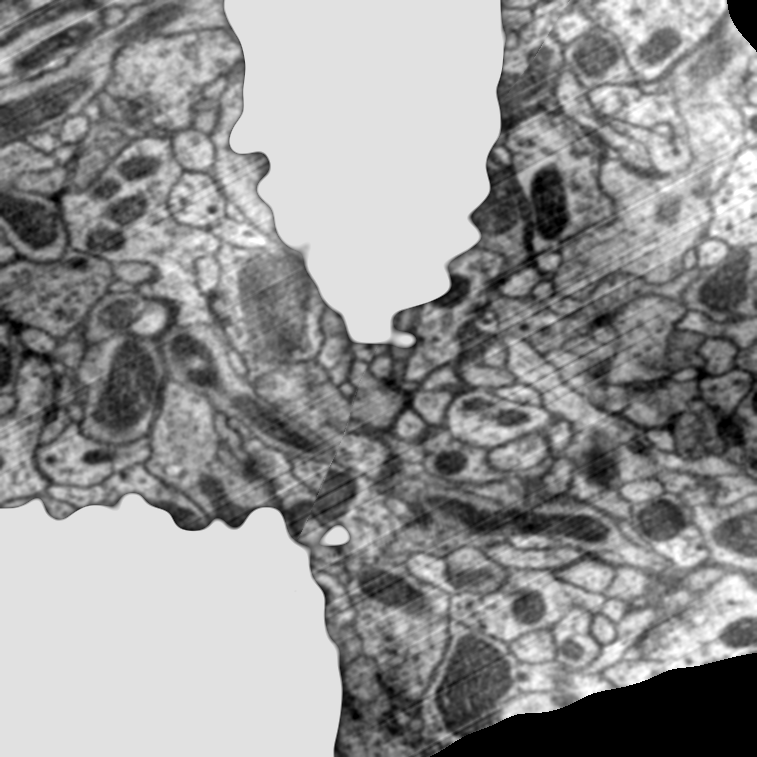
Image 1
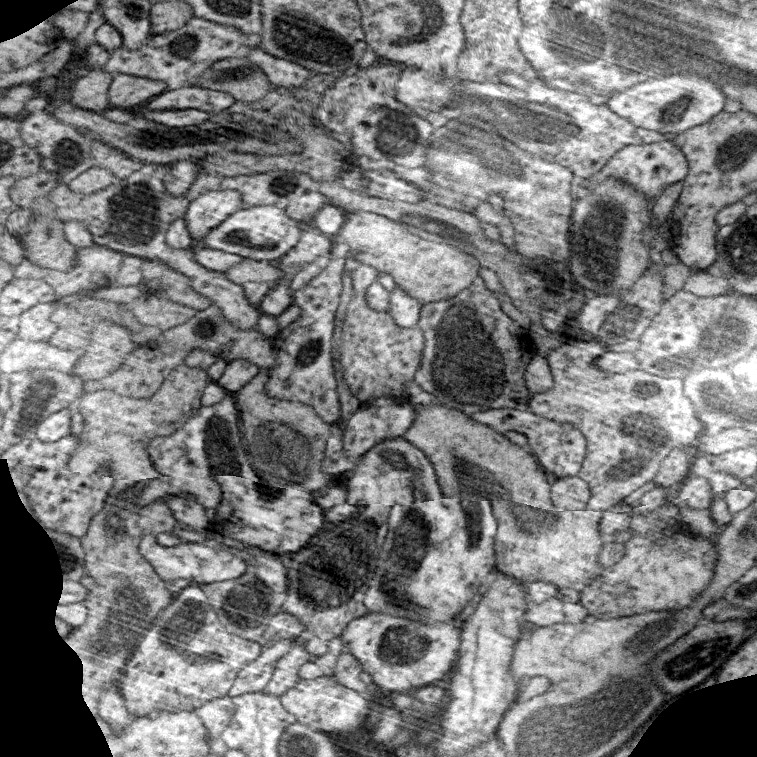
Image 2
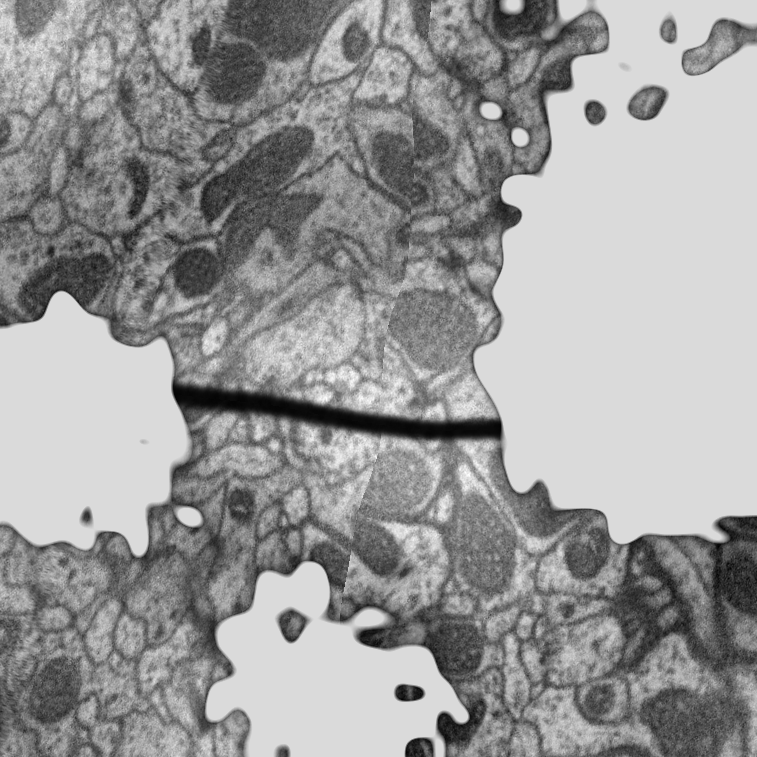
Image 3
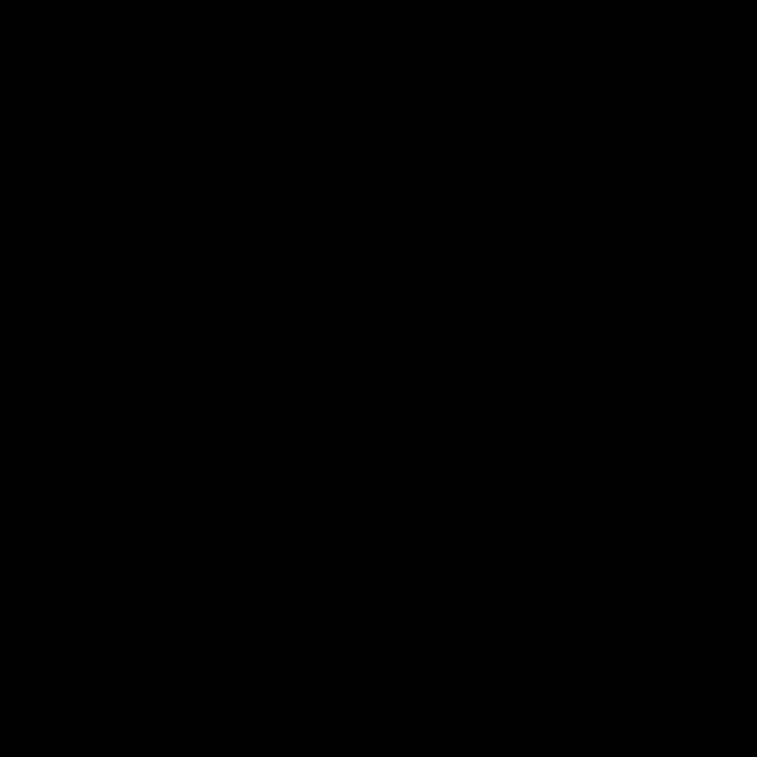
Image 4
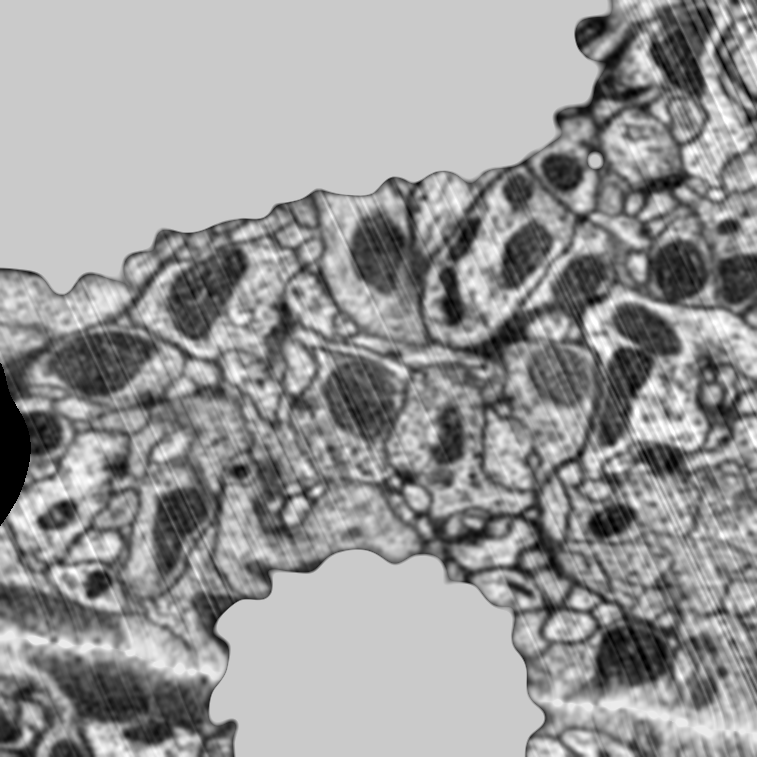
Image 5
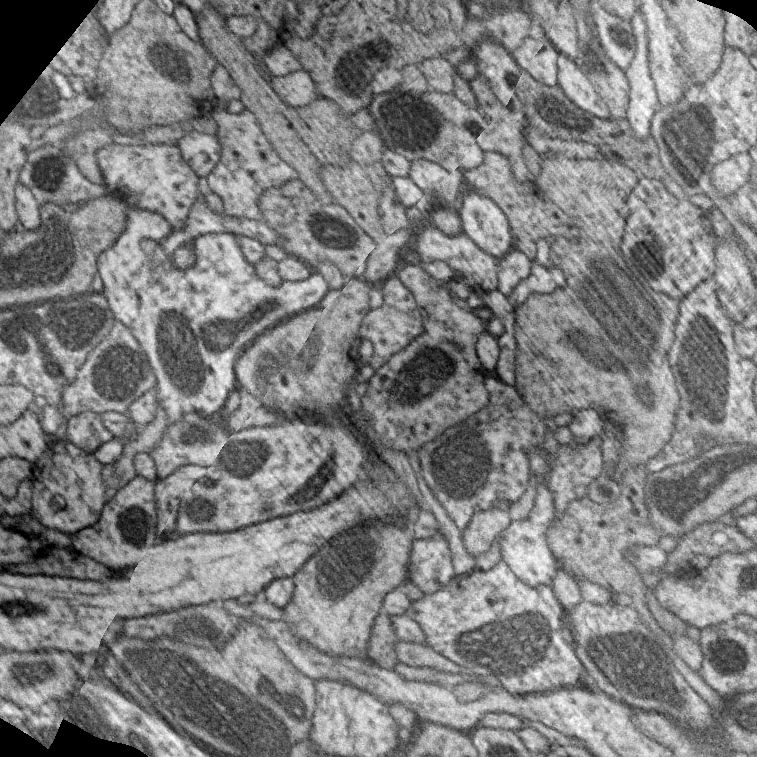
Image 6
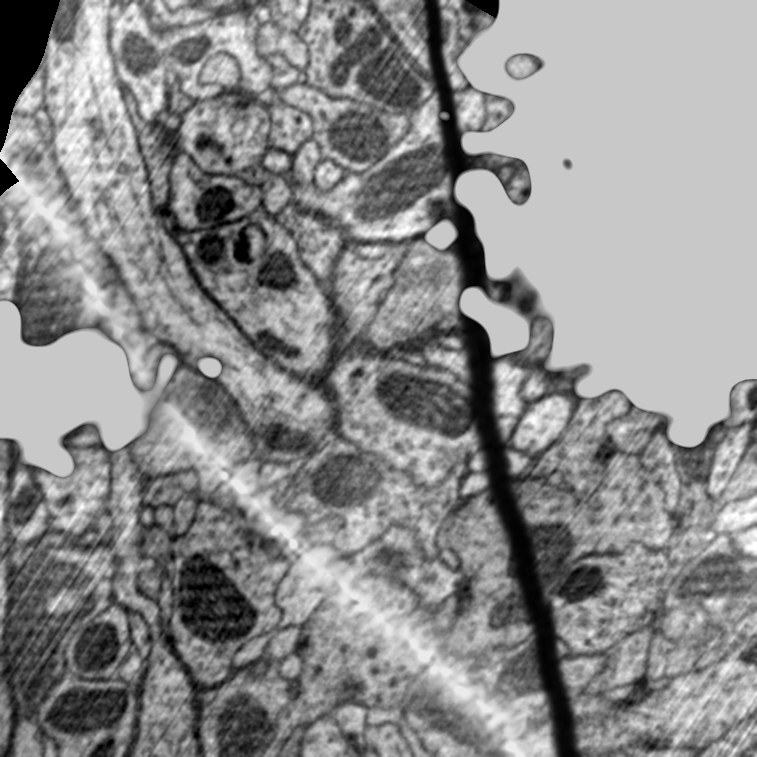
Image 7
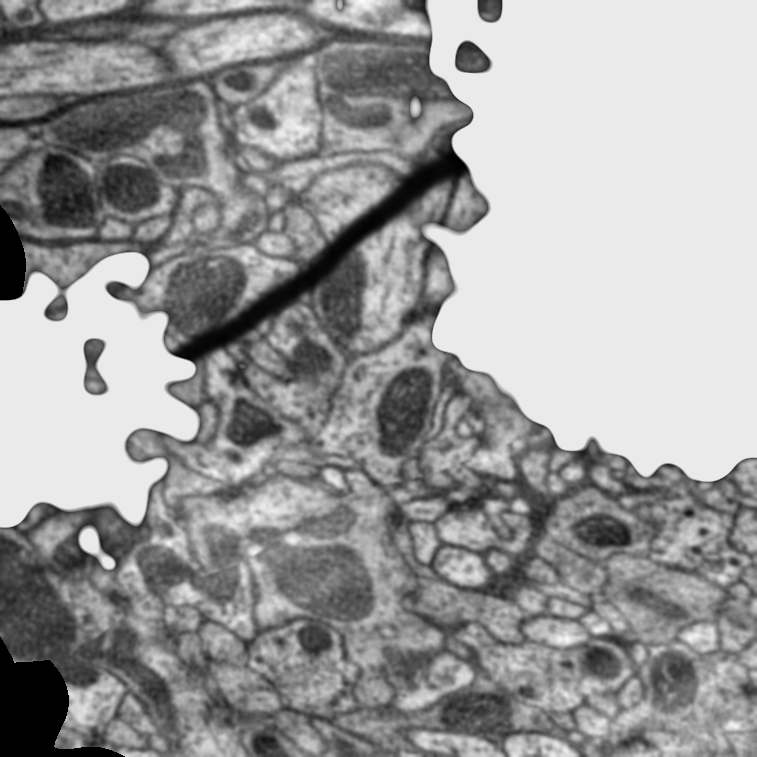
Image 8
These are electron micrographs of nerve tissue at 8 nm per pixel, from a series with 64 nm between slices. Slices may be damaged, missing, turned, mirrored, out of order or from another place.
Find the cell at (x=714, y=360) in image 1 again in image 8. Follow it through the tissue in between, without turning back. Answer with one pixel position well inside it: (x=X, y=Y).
(x=704, y=637)

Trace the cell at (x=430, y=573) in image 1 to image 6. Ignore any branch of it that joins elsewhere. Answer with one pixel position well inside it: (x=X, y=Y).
(x=643, y=100)

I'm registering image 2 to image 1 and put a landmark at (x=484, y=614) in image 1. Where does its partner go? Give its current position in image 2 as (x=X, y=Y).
(x=229, y=39)

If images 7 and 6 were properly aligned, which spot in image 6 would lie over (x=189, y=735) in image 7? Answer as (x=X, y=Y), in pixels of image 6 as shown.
(x=622, y=714)

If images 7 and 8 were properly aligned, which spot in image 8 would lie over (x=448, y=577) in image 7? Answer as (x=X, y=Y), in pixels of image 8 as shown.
(x=238, y=479)

